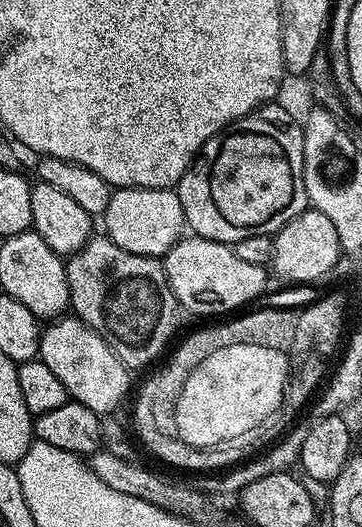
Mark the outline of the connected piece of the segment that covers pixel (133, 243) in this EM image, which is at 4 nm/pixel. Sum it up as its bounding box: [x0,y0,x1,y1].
[101,189,185,258]

